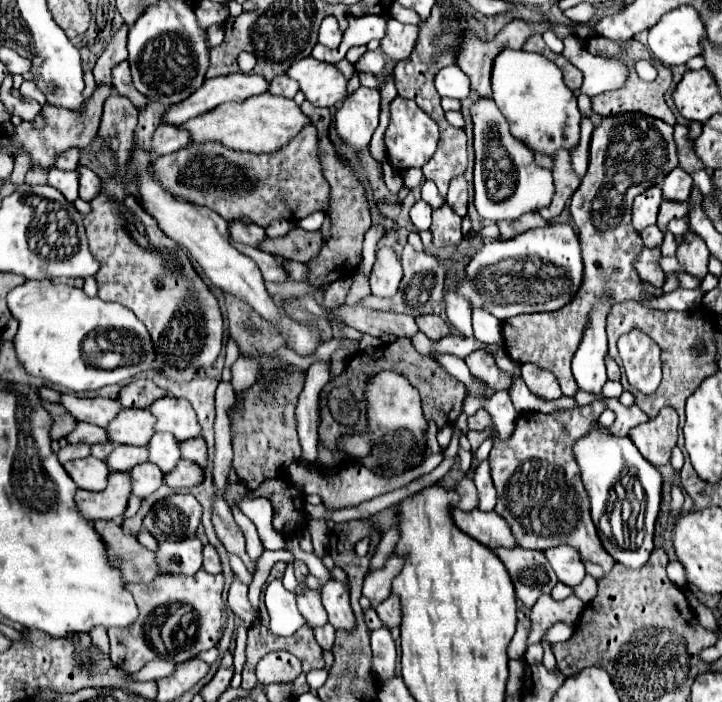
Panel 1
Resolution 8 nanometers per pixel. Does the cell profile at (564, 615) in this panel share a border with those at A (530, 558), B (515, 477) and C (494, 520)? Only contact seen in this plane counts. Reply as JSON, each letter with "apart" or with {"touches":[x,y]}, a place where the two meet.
{"A":{"touches":[537,599]},"B":"apart","C":"apart"}

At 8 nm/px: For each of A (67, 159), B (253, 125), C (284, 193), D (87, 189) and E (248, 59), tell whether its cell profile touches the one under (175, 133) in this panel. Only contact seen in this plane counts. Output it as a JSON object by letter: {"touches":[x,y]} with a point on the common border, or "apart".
{"A":"apart","B":{"touches":[188,131]},"C":{"touches":[174,151]},"D":"apart","E":"apart"}

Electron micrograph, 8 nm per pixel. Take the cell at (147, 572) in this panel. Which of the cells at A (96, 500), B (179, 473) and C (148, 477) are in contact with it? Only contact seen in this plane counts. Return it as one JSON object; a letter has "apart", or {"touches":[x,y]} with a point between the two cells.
{"A":{"touches":[104,519]},"B":"apart","C":"apart"}

